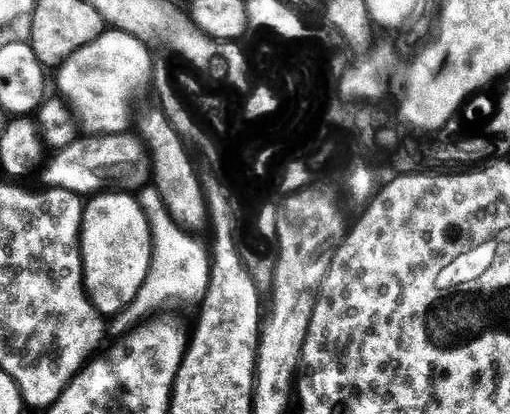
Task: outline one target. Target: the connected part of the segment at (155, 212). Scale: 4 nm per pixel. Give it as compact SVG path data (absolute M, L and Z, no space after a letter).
M148 183L148 186L138 193L138 200L146 213L152 232L152 259L147 277L138 288L137 296L126 304L125 309L119 312L117 317L109 320L112 337L116 339L127 335L148 318L155 316L155 312L172 298L184 303L201 304L210 286L212 257L207 246L198 247L194 241L190 243L188 237L178 233L179 229L176 229L176 226L172 227L172 223L168 221L172 213L164 215L169 208L155 184Z

